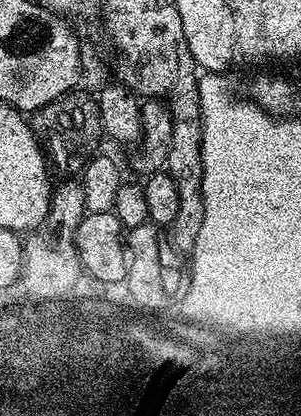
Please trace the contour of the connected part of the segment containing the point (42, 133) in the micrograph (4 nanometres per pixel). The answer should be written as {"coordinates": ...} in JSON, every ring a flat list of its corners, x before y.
{"coordinates":[[77,88,58,96,58,100,46,104,34,114,34,133,42,143,47,161,55,169,57,166,58,169,65,170,68,173,65,175,68,176,79,175,88,161,95,158,101,149,100,103,93,95,91,98,90,95,83,94,82,90]]}

